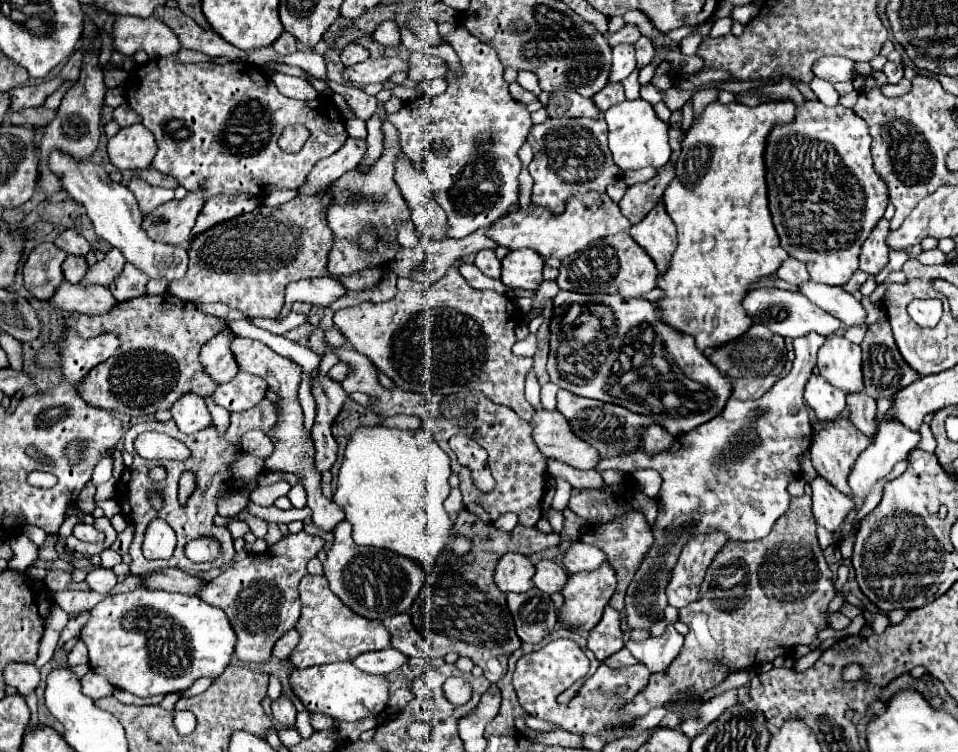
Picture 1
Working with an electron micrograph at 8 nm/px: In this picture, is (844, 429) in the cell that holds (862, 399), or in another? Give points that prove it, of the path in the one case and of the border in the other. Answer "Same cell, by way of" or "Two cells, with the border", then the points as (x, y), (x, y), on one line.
Two cells, with the border (846, 411), (849, 413), (856, 428), (859, 428), (872, 440)

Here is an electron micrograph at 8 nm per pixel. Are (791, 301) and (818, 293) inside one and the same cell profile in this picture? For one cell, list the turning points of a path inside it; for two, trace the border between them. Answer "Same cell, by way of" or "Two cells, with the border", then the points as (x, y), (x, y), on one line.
Two cells, with the border (797, 291), (817, 307), (824, 310), (824, 312), (841, 320), (842, 326)

